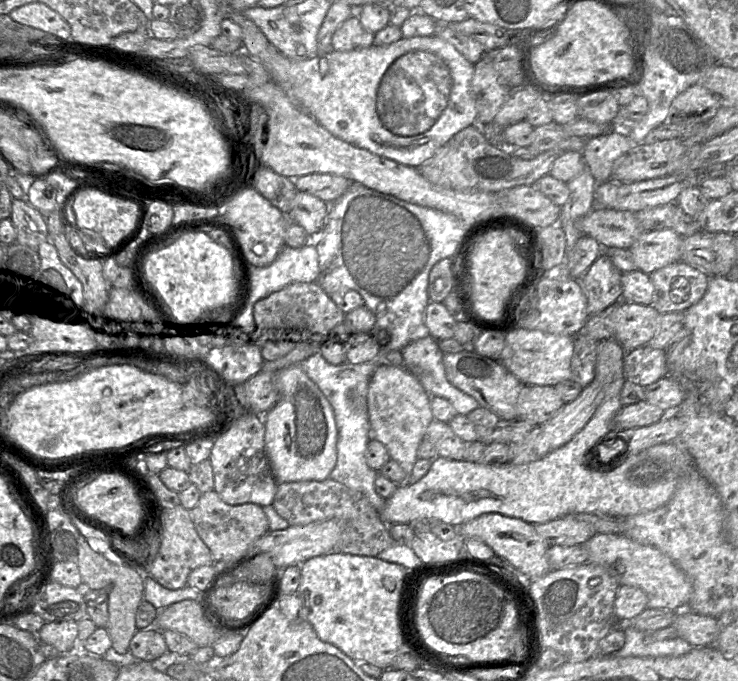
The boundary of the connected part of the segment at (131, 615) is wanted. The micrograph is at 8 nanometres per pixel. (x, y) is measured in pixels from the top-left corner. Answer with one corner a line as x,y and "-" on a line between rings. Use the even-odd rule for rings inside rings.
80,534
76,564
81,581
92,590
103,590
108,595
108,621
106,631
111,639
113,656
123,656
129,650
129,643
136,632
135,615
143,600
144,566
129,559
118,559
123,564
115,564
103,555
91,549
86,539

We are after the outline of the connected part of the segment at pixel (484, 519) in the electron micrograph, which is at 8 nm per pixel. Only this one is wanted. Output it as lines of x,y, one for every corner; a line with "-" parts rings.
485,513
455,528
458,529
458,534
463,539
477,539
487,544
496,555
508,560
531,580
540,578
551,571
547,561
549,546
538,535
534,524
498,513

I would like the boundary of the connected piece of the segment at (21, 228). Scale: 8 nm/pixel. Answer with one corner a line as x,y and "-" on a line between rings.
13,199
9,216
16,230
15,242
35,252
38,245
47,239
47,224
42,213
26,200

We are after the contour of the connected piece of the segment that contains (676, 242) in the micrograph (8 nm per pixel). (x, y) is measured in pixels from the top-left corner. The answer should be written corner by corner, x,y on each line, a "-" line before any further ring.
672,229
642,232
629,248
635,268
650,275
680,261
682,239

